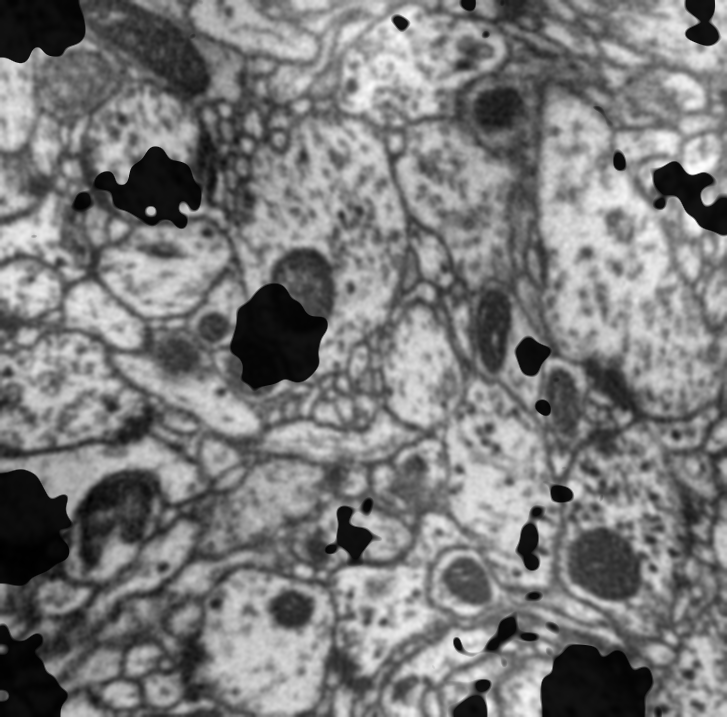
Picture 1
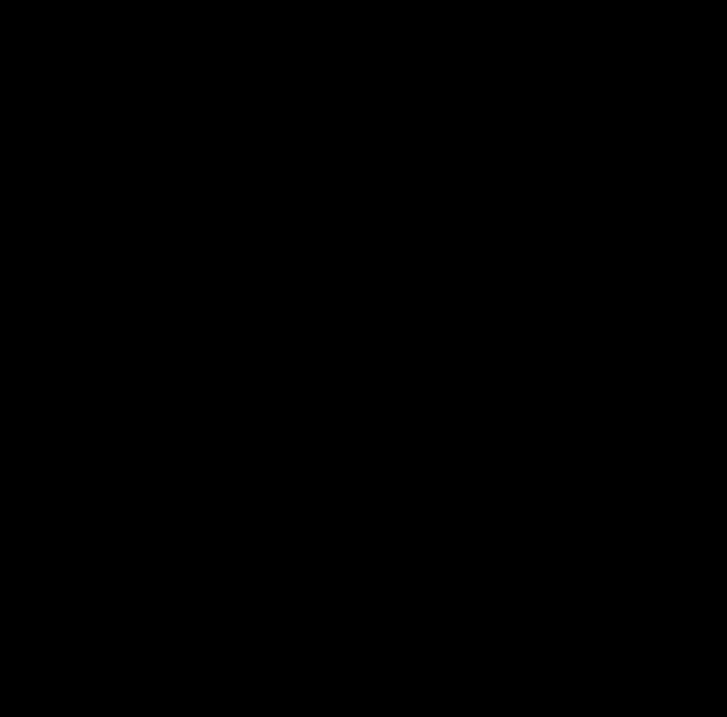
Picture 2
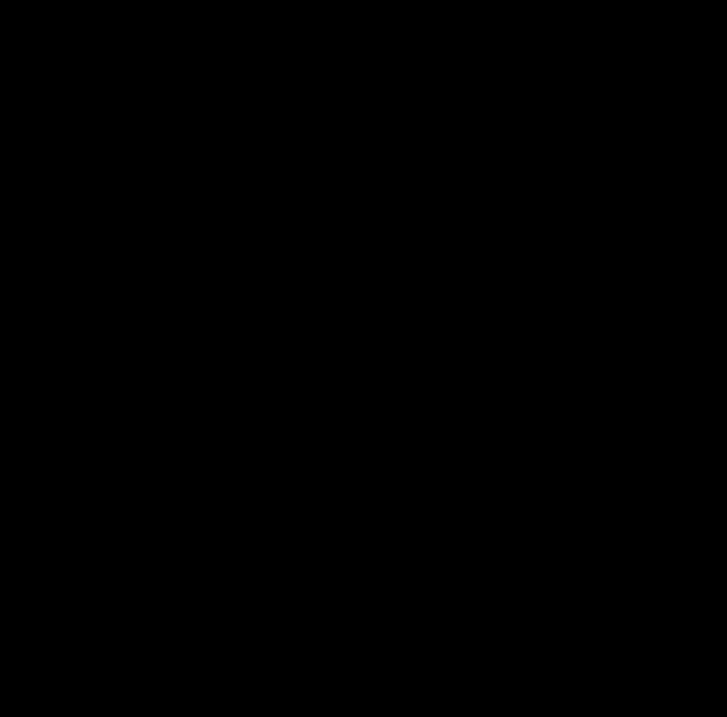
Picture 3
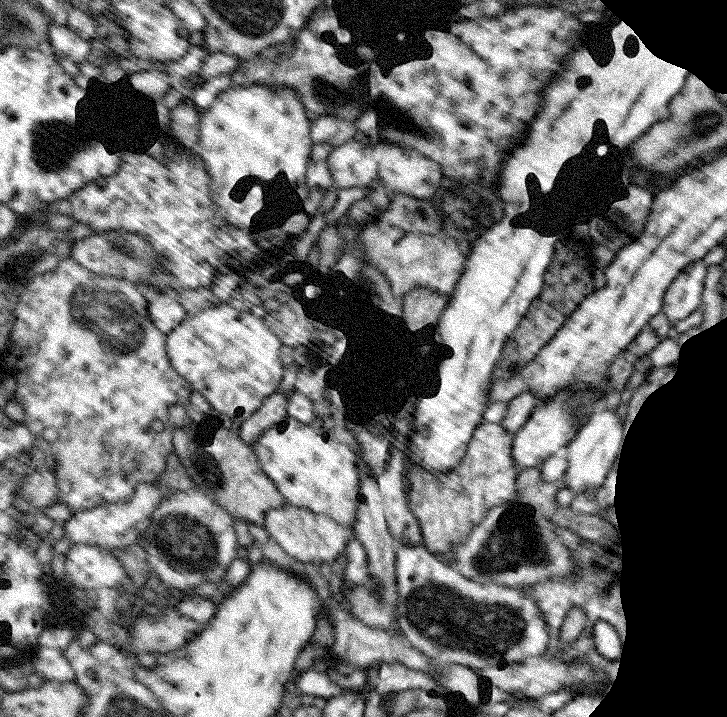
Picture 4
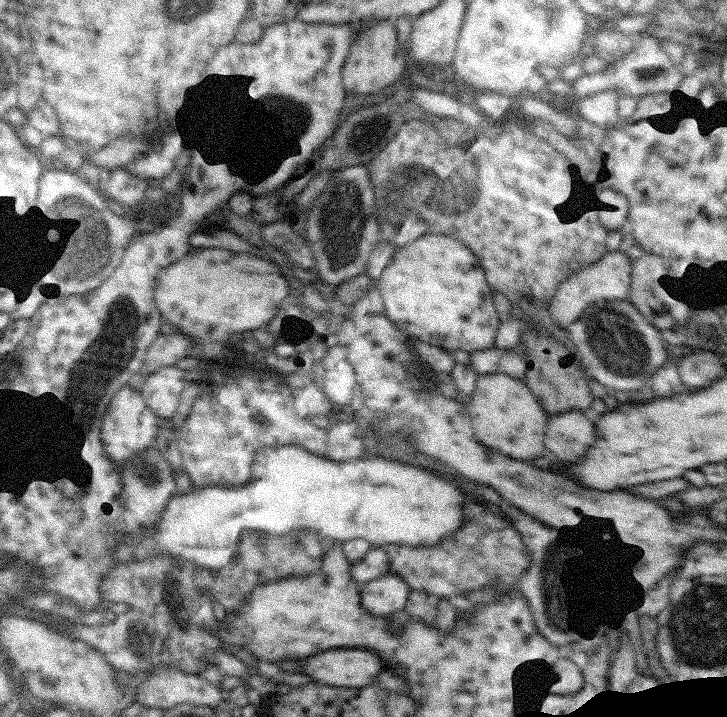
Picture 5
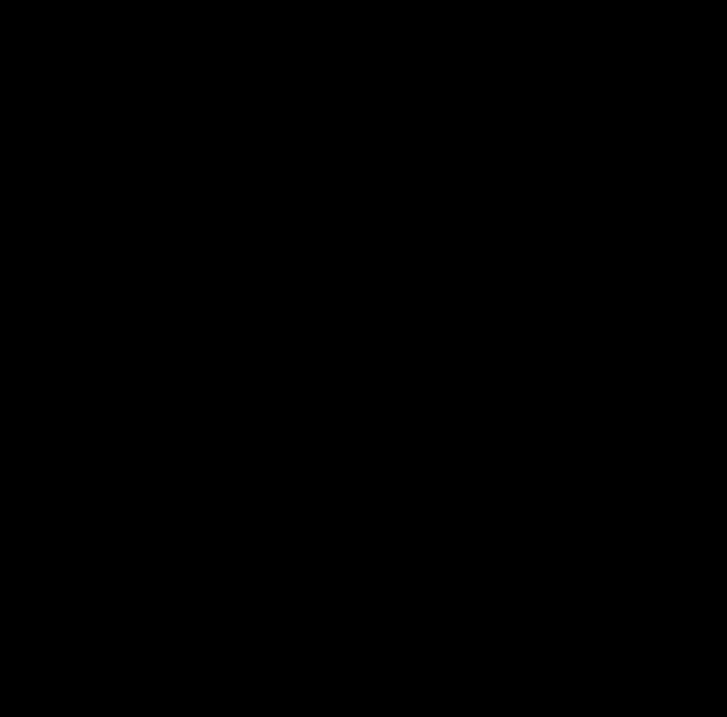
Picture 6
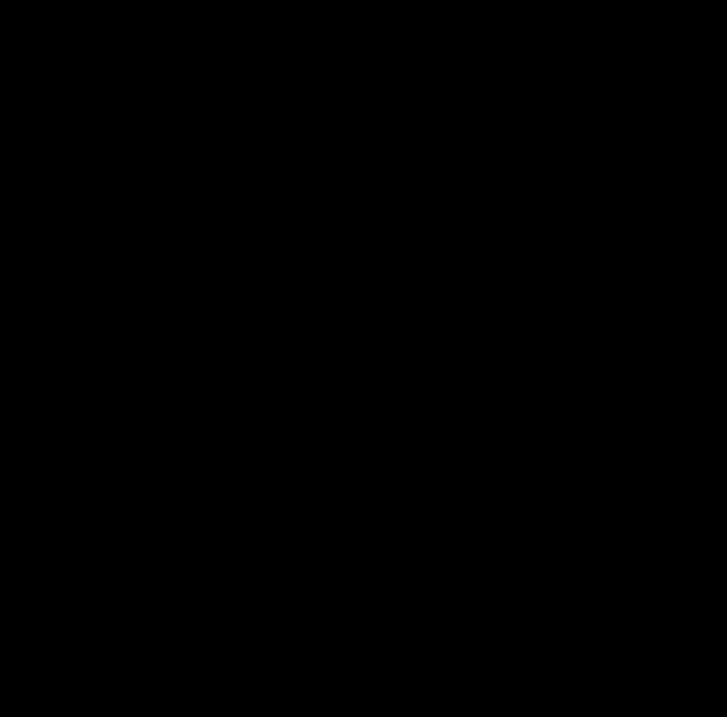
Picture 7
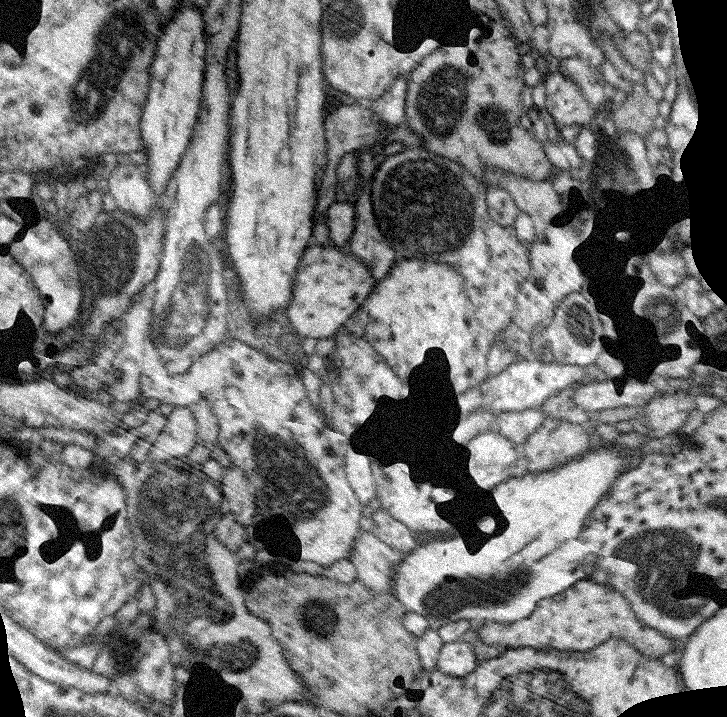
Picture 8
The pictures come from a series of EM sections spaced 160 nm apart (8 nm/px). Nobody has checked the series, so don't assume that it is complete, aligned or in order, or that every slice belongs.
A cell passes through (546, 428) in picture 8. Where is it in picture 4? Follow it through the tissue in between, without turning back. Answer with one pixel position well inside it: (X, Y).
(222, 467)

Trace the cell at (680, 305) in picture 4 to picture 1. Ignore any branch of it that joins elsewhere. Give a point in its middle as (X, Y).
(164, 689)

